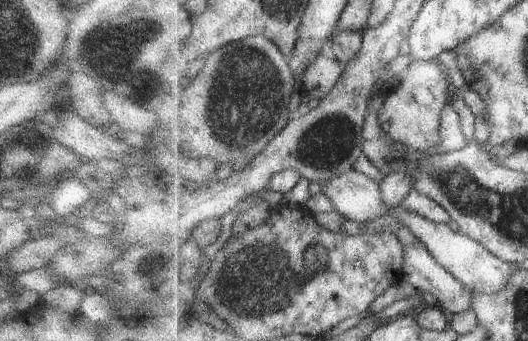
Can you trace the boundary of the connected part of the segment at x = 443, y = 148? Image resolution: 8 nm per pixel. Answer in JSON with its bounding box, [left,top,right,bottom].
[424,101,470,156]

